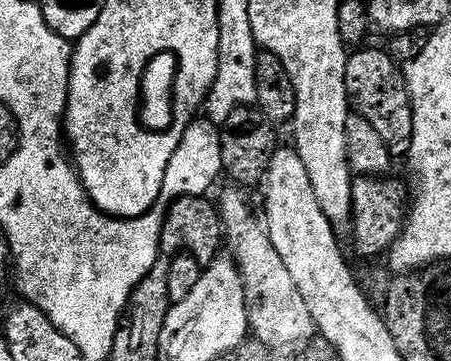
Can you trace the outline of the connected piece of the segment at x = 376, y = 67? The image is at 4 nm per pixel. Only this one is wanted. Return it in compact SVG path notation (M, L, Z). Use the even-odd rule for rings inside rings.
M364 49L354 52L347 58L345 65L345 91L351 110L376 128L392 125L397 131L397 139L405 142L413 133L413 112L409 110L409 94L399 66L393 59L378 49Z

